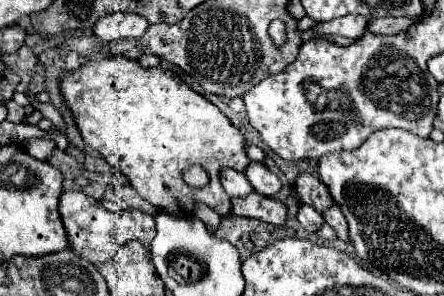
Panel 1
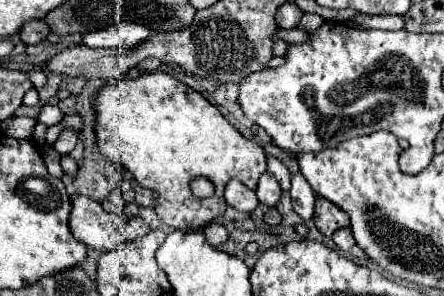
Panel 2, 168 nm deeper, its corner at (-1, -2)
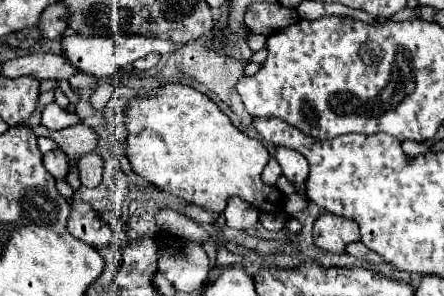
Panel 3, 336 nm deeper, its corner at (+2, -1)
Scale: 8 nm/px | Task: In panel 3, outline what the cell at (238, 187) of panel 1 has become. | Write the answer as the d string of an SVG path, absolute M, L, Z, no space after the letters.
M231 197L227 201L223 215L227 219L227 225L233 229L251 229L259 219L259 211L239 197Z

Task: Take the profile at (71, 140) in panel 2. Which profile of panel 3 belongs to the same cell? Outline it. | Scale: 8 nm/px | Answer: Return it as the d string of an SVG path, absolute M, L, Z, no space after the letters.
M55 149L55 151L49 151L43 155L43 163L47 167L47 171L55 177L55 179L63 179L67 175L67 155L63 149Z

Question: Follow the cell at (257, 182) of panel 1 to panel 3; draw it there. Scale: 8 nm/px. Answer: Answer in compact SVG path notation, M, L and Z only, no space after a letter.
M269 159L267 167L263 169L263 181L267 185L275 185L275 181L279 179L279 175L281 175L281 167L279 167L277 159Z

